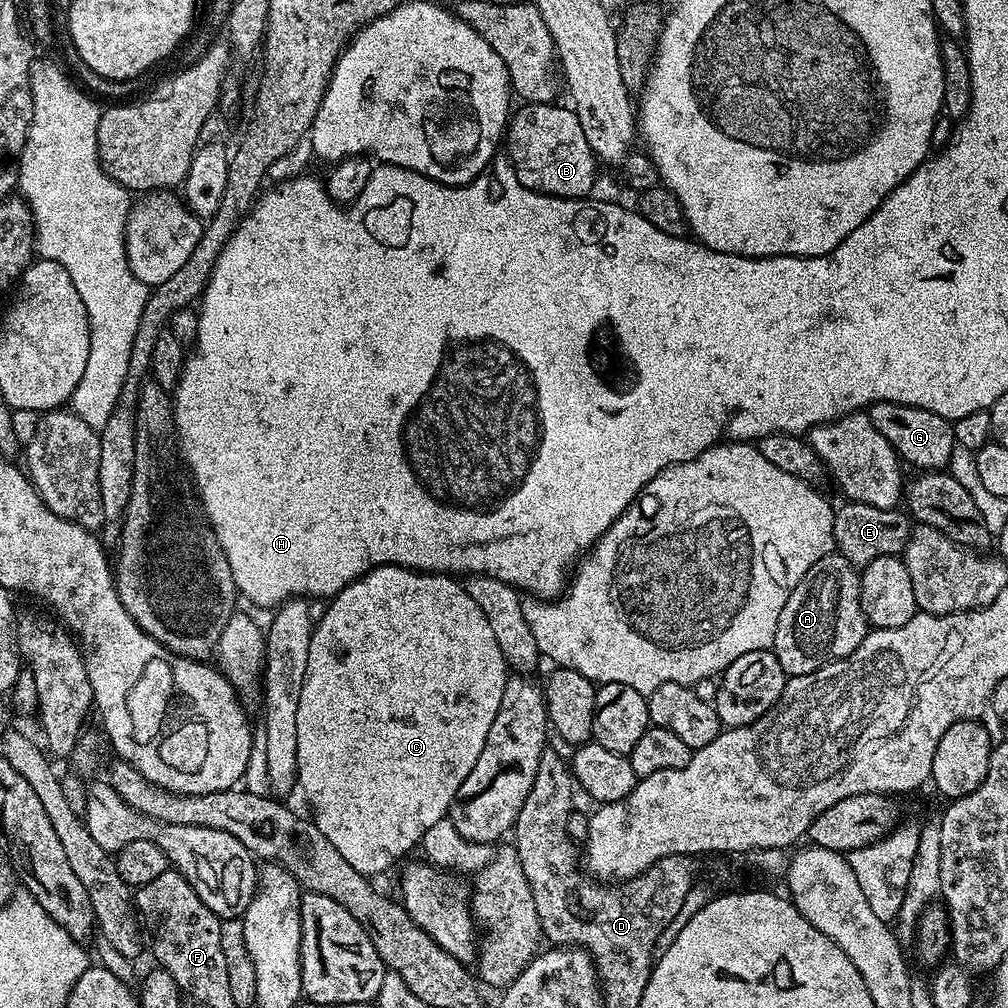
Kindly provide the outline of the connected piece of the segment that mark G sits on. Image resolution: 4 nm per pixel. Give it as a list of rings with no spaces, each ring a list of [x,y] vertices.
[[[878,402],[869,406],[866,411],[870,422],[874,422],[874,427],[878,429],[878,434],[882,434],[886,442],[890,442],[897,457],[905,465],[913,464],[916,470],[925,472],[947,469],[952,452],[958,446],[952,429],[953,421],[942,418],[942,414],[934,414],[918,406],[906,406],[894,402]]]

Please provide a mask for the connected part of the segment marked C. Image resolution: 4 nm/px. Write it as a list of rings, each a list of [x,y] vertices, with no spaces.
[[[383,564],[371,568],[354,583],[346,586],[339,594],[331,597],[325,616],[314,624],[310,654],[306,658],[306,678],[298,698],[298,750],[296,751],[296,778],[299,791],[304,791],[308,804],[312,807],[310,818],[326,834],[326,839],[363,876],[376,878],[379,872],[392,868],[412,847],[421,843],[423,835],[430,826],[447,817],[458,794],[458,786],[466,782],[466,774],[474,770],[482,746],[486,746],[486,734],[498,718],[498,706],[502,706],[502,690],[510,675],[508,659],[494,638],[486,614],[478,610],[478,602],[466,594],[463,583],[448,574],[435,572],[416,572],[413,568],[403,568],[397,564]]]

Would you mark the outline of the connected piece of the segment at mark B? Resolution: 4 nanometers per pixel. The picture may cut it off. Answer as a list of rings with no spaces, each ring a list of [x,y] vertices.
[[[525,103],[511,113],[506,129],[507,159],[512,165],[520,187],[541,192],[543,196],[565,196],[578,200],[589,195],[596,184],[598,161],[582,134],[582,122],[578,122],[571,107],[550,104]]]

